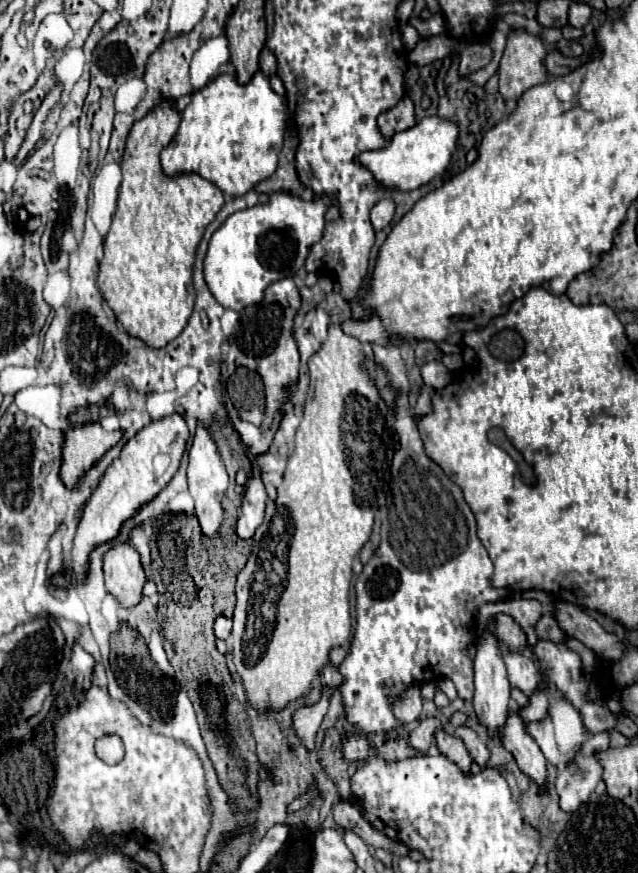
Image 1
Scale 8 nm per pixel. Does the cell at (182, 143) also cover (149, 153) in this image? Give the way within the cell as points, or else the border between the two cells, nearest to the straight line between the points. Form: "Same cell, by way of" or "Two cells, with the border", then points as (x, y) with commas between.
Two cells, with the border (180, 114), (181, 119), (177, 133), (160, 155), (163, 174), (168, 177), (179, 174), (198, 174), (205, 178), (205, 180), (215, 184), (225, 196)

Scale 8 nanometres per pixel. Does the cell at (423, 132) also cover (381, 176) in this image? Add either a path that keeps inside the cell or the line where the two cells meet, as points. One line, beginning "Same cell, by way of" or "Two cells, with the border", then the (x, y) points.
Same cell, by way of (409, 160)

